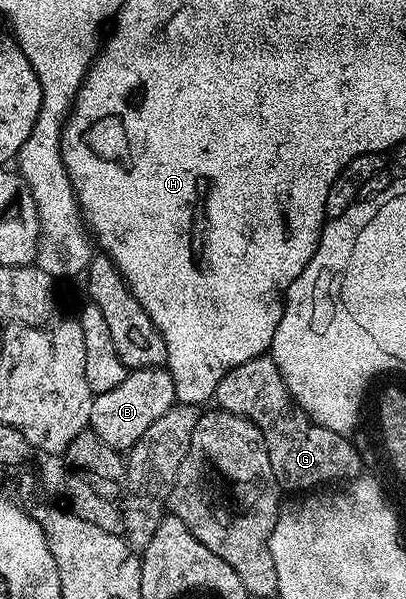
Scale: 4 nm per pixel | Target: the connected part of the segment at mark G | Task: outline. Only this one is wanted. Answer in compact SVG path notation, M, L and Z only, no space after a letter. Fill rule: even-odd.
M271 354L259 355L230 369L226 377L218 381L214 403L219 410L234 413L260 430L270 453L270 469L276 478L276 486L285 492L308 493L325 485L351 481L361 474L360 455L351 443L353 440L312 421L292 400Z

